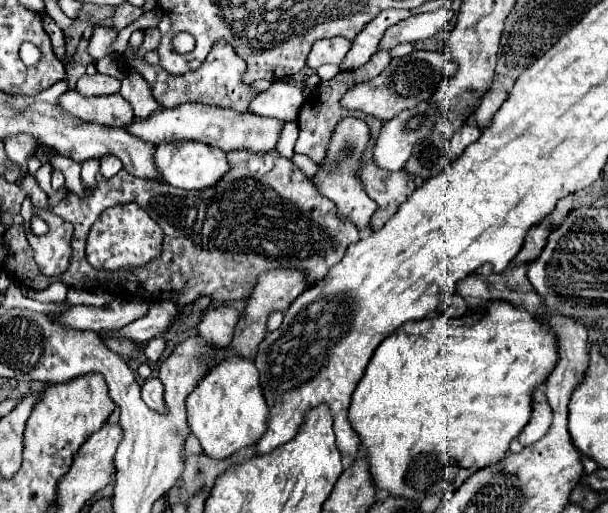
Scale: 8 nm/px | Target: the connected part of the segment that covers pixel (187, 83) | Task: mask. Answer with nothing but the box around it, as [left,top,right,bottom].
[125,29,259,113]

